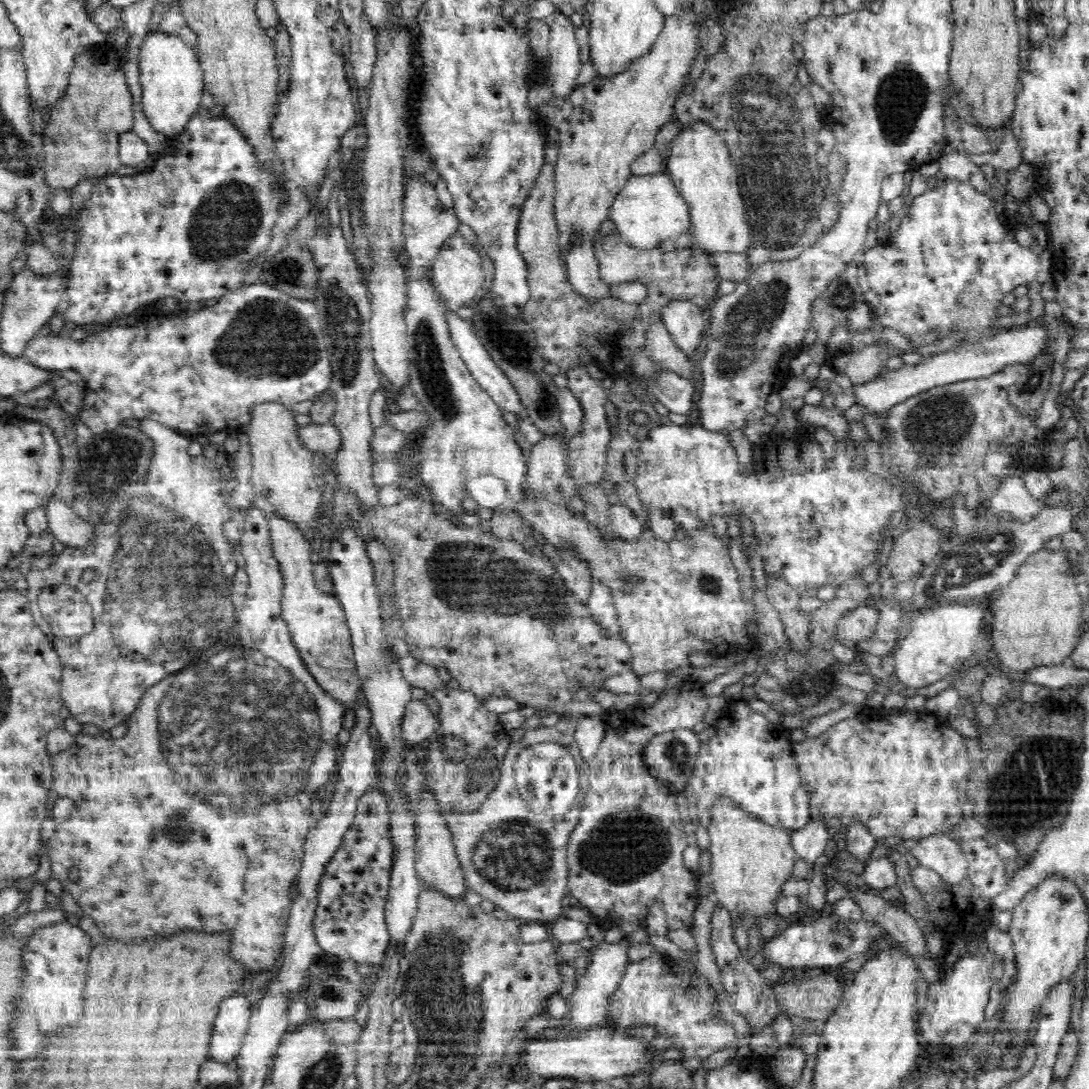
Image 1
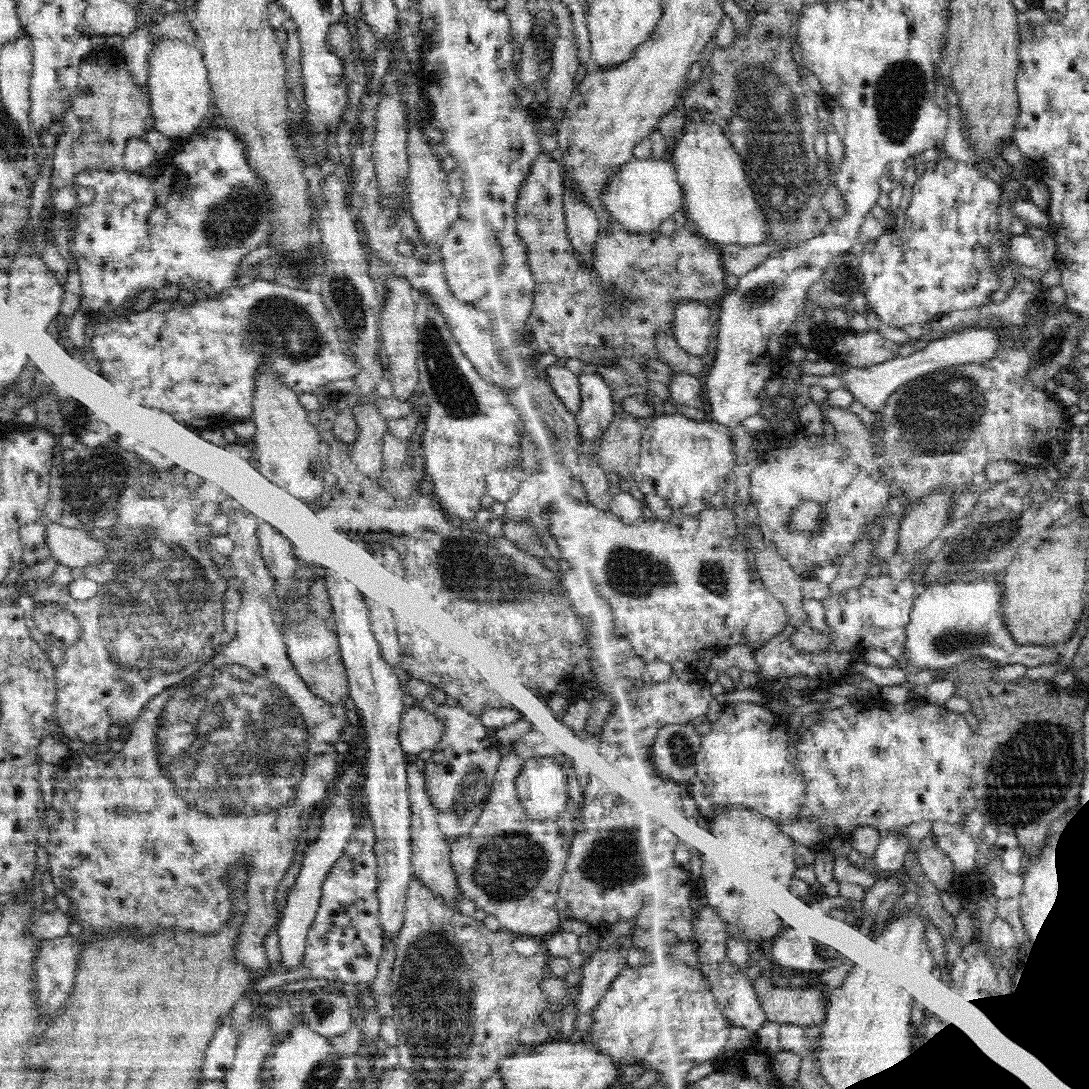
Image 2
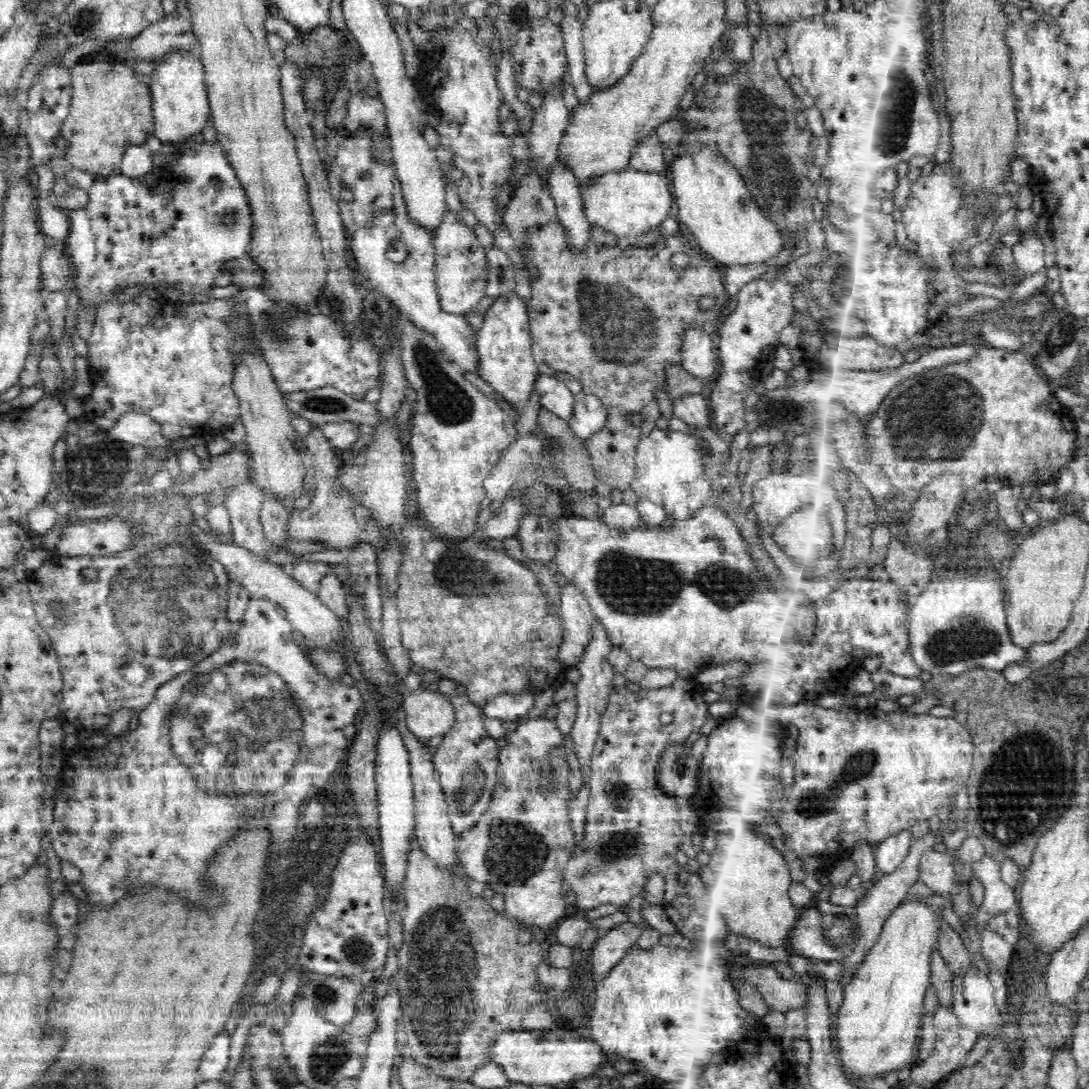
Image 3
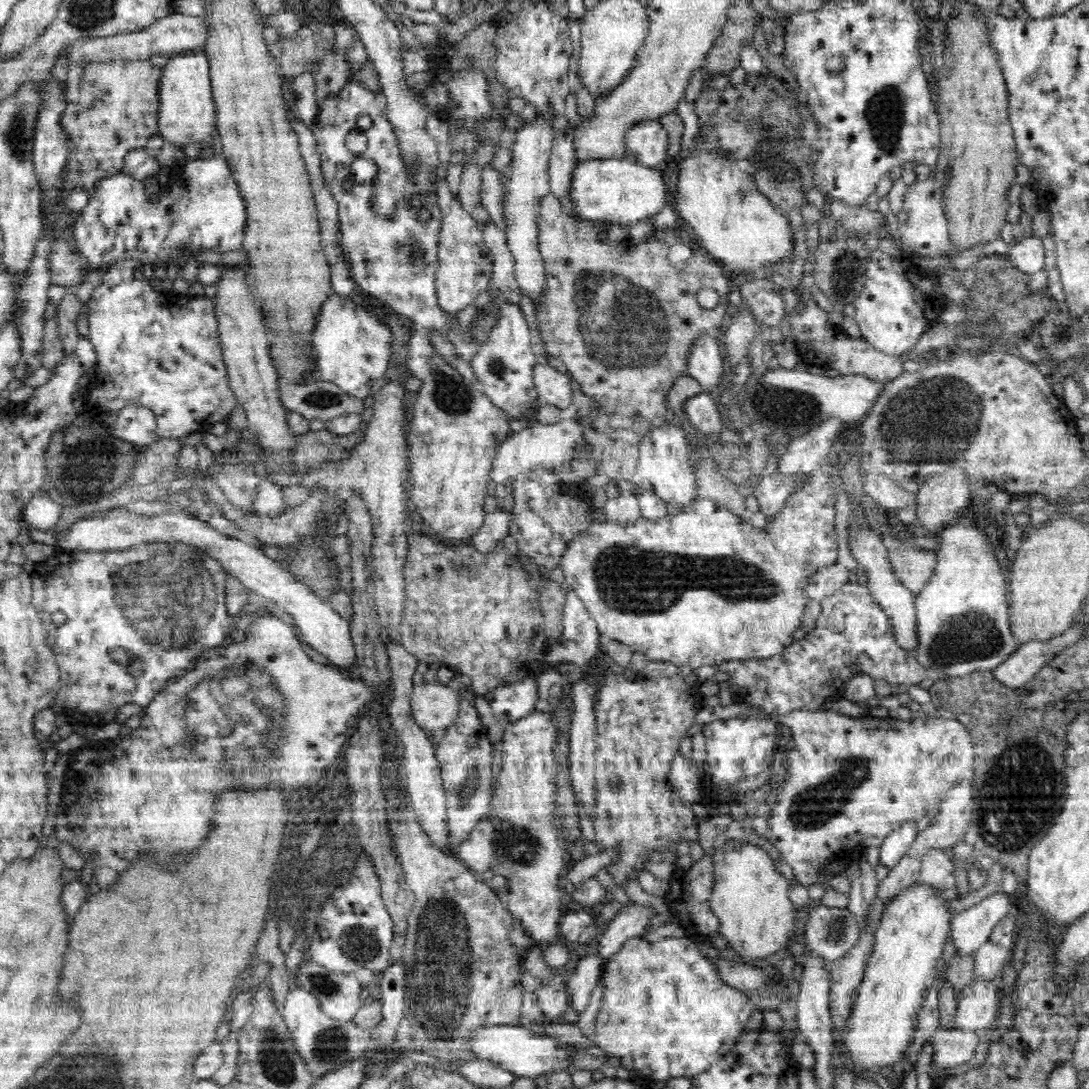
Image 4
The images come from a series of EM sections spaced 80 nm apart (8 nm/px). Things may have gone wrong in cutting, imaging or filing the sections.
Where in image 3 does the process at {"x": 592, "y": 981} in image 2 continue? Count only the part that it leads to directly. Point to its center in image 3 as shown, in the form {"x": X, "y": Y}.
{"x": 609, "y": 951}

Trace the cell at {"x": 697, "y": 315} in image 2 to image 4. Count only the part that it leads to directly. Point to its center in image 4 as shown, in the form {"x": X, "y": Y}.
{"x": 706, "y": 364}

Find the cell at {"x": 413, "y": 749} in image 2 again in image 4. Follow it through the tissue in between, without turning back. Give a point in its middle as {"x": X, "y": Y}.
{"x": 434, "y": 706}

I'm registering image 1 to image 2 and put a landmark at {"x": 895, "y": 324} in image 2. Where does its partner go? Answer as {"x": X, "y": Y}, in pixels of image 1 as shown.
{"x": 892, "y": 335}

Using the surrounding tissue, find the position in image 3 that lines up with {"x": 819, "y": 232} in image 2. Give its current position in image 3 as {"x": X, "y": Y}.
{"x": 815, "y": 246}

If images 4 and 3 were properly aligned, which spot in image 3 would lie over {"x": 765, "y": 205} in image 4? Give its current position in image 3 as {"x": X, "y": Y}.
{"x": 764, "y": 209}

